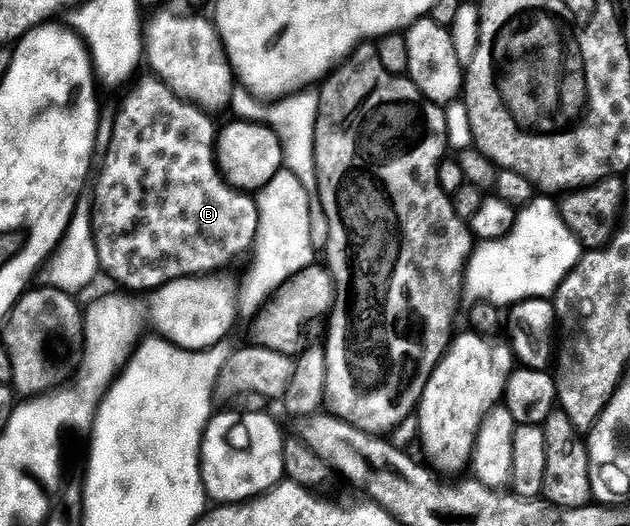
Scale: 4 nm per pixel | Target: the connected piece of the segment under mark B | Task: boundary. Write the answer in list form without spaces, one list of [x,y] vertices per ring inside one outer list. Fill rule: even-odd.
[[[157,78],[142,80],[122,100],[118,108],[118,117],[114,120],[114,133],[110,136],[110,145],[106,148],[106,161],[102,164],[102,173],[98,176],[98,185],[92,188],[94,197],[94,241],[96,254],[100,258],[100,269],[119,284],[119,289],[134,294],[149,294],[156,288],[163,288],[168,282],[182,280],[185,276],[205,276],[217,273],[224,264],[230,263],[236,256],[246,253],[253,247],[258,233],[258,201],[253,195],[239,192],[227,184],[218,170],[216,159],[216,127],[211,113],[196,107],[188,100],[178,97],[164,81]]]

